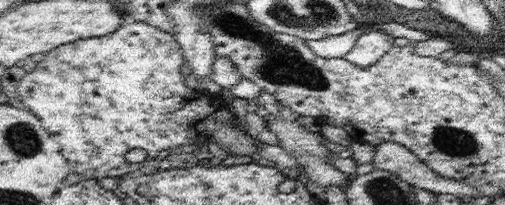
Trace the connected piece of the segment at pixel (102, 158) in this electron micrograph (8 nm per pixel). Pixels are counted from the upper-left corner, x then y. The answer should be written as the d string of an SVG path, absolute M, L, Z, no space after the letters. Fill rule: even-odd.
M127 20L118 28L116 32L99 37L92 37L87 39L78 39L68 44L61 44L53 48L49 53L44 54L44 59L40 61L32 72L27 72L22 76L22 79L16 87L16 94L20 102L26 109L32 111L42 122L42 126L52 134L52 136L61 144L61 153L66 157L67 163L73 172L82 174L86 179L102 180L106 176L120 177L127 172L134 172L138 170L141 165L151 163L161 150L168 148L178 148L178 146L186 146L186 144L196 144L201 148L205 148L207 141L213 138L221 148L227 151L230 155L251 156L258 153L257 142L254 137L251 137L247 132L242 131L236 123L234 115L231 112L231 106L222 100L222 96L208 94L207 92L200 92L190 89L186 85L186 79L182 76L183 52L180 45L175 40L175 36L163 32L161 28L150 26L142 22L134 20ZM132 148L142 148L146 150L147 159L143 164L130 163L126 161L126 152Z

